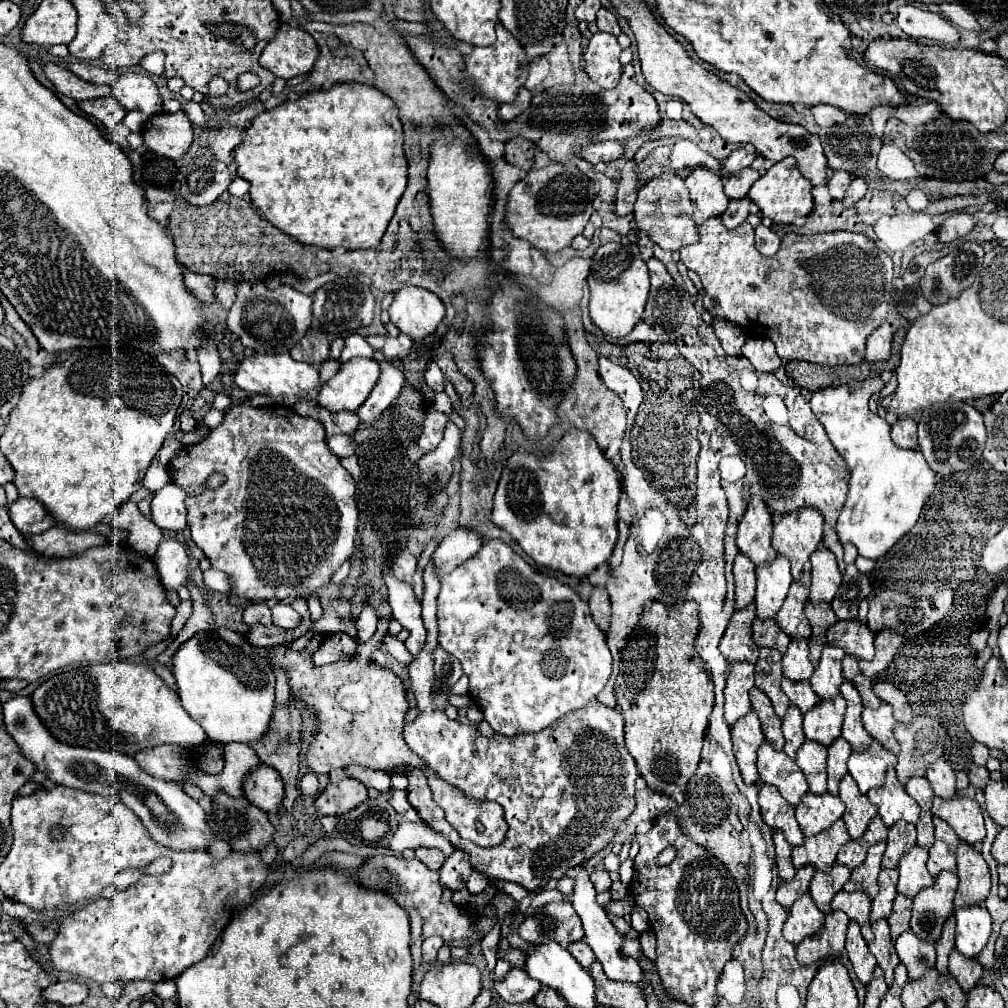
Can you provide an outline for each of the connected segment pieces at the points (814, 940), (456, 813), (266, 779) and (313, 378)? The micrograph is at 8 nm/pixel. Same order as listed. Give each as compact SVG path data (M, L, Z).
M842 911L828 913L822 929L818 929L814 935L806 937L802 943L796 945L798 963L810 965L826 957L838 957L844 951L846 925L848 917Z
M424 767L426 777L430 779L430 789L434 795L434 801L438 801L438 805L444 809L448 823L464 837L474 841L476 845L482 847L494 847L498 845L504 835L506 835L506 821L502 815L502 807L494 801L476 801L470 799L468 795L462 795L460 791L456 791L456 787L450 787L444 779L438 779L438 775L434 775L434 771L430 771L428 767Z
M260 764L252 769L242 783L244 797L260 809L276 813L284 798L284 784L280 774L272 767Z
M264 353L264 355L252 355L240 361L236 373L234 373L234 383L240 389L246 389L248 393L258 393L258 395L270 395L278 405L290 403L294 405L294 399L308 389L314 389L318 385L318 371L302 361L294 361L288 353Z

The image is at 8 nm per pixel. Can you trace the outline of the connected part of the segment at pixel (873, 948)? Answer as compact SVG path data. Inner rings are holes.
M878 919L872 923L872 931L874 931L874 941L868 945L870 953L878 959L878 965L884 971L884 979L890 985L894 979L894 967L900 963L894 943L890 939L890 927L886 919Z

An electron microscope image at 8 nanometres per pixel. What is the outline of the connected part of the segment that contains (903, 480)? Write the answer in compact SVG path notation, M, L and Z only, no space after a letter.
M872 377L872 379L864 379L864 381L850 381L846 385L820 389L810 399L812 413L822 423L830 443L838 449L838 455L846 461L846 465L850 469L848 499L844 503L844 509L840 511L838 523L836 523L838 539L840 539L840 543L856 545L856 549L862 557L868 557L874 561L880 559L882 555L886 555L892 549L892 545L916 525L916 521L922 513L922 507L926 505L928 497L934 493L934 487L936 487L936 473L930 469L930 465L926 463L920 449L896 447L890 439L890 425L886 423L886 419L870 413L868 399L872 397L872 393L878 391L878 387L884 387L882 379Z

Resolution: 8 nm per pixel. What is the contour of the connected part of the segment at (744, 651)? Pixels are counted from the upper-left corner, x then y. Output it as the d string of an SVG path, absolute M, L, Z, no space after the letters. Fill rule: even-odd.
M750 603L744 609L734 611L726 633L720 641L720 651L728 661L750 661L756 663L758 647L752 641L752 621L756 619L756 607Z

